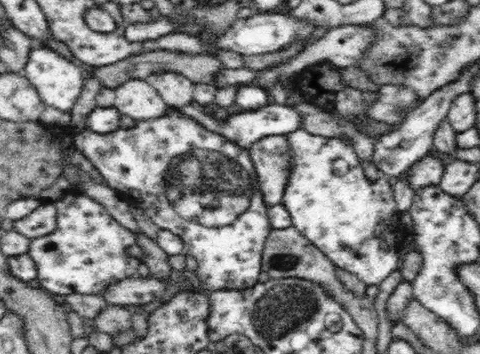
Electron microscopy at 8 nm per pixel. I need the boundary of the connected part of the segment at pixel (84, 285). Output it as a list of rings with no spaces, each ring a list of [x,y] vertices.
[[[74,190],[63,194],[52,204],[57,208],[56,229],[51,234],[32,239],[28,250],[36,264],[37,280],[43,289],[61,296],[69,296],[73,292],[101,296],[111,284],[138,275],[139,264],[142,261],[127,252],[130,246],[136,244],[136,234],[116,222],[101,204]]]

